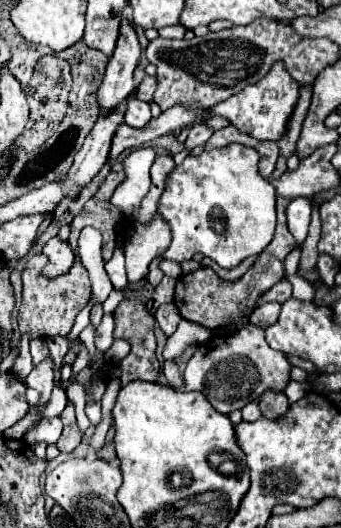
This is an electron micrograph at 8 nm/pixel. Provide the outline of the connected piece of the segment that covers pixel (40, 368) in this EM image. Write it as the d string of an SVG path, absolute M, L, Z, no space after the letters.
M47 357L43 359L39 365L33 367L33 371L27 375L25 379L25 385L27 387L33 387L37 389L41 395L43 395L43 401L39 403L39 407L43 407L51 395L51 389L55 385L55 375L53 375L53 359Z

